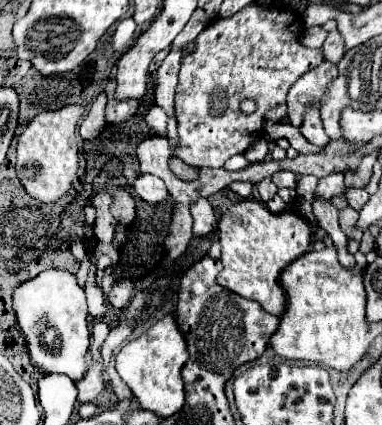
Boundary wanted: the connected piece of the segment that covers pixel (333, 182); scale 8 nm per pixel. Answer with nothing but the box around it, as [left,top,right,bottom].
[315,174,345,200]

